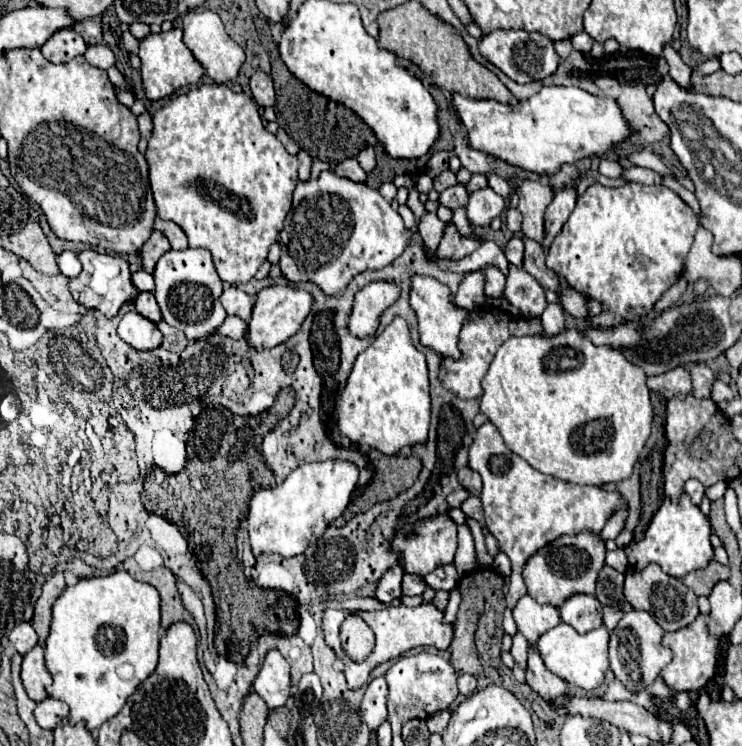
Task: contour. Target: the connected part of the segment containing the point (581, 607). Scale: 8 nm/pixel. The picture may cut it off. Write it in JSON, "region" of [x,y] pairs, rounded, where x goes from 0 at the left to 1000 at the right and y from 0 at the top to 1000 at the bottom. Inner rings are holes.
{"region":[[[774,796],[755,815],[757,834],[768,836],[779,850],[790,850],[811,836],[811,815],[801,799]]]}

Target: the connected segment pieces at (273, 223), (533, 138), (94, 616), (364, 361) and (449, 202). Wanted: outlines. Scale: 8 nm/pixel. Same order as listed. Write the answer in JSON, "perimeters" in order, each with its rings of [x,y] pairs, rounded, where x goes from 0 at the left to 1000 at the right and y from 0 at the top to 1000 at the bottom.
{"perimeters":[[[[275,113],[275,115],[259,118],[253,126],[237,129],[235,134],[229,134],[218,147],[213,147],[205,155],[205,182],[202,182],[199,201],[197,201],[197,214],[202,220],[202,252],[205,252],[205,260],[208,260],[208,268],[210,268],[213,290],[218,295],[237,298],[248,308],[248,314],[253,316],[253,330],[256,332],[280,332],[288,340],[288,357],[291,357],[299,378],[305,378],[305,381],[326,381],[326,378],[334,378],[337,373],[342,373],[342,367],[348,365],[348,359],[358,349],[364,330],[375,322],[375,314],[383,306],[385,287],[394,279],[394,255],[396,255],[396,249],[402,244],[402,214],[399,214],[399,209],[388,206],[383,201],[383,196],[377,193],[377,188],[369,180],[364,180],[361,174],[356,174],[356,166],[350,161],[350,153],[348,153],[342,131],[329,126],[329,123],[318,126],[302,113],[299,115]]],[[[739,115],[693,142],[668,134],[636,134],[620,126],[609,126],[606,134],[628,172],[633,198],[722,233],[747,233],[757,220],[814,206],[849,180],[827,134],[798,129],[782,118]]],[[[167,764],[154,767],[154,769],[148,769],[148,772],[140,772],[140,775],[111,775],[111,777],[105,777],[105,783],[92,786],[92,788],[86,791],[86,796],[84,796],[84,799],[75,804],[75,810],[73,810],[70,842],[67,842],[67,853],[65,853],[65,858],[62,858],[62,893],[65,893],[65,898],[67,898],[70,909],[73,909],[70,920],[65,922],[65,930],[67,930],[70,936],[84,938],[84,941],[89,941],[89,944],[94,946],[94,968],[97,968],[97,971],[105,971],[108,965],[113,965],[121,979],[135,976],[137,968],[154,962],[154,960],[162,954],[162,949],[170,944],[173,933],[175,933],[178,928],[183,928],[186,917],[194,914],[194,912],[208,901],[208,895],[210,895],[210,890],[213,890],[213,861],[216,861],[216,799],[213,799],[213,791],[210,791],[208,786],[181,777],[181,775],[178,775],[173,767],[167,767]]],[[[531,426],[499,466],[488,472],[469,504],[456,542],[456,571],[461,584],[480,598],[499,598],[515,609],[536,609],[544,598],[571,595],[580,571],[580,528],[574,480],[555,461],[550,437]]],[[[615,247],[609,252],[601,252],[596,260],[593,260],[593,273],[606,279],[606,282],[615,282],[615,279],[625,279],[631,273],[631,255],[628,249],[623,247]]]]}

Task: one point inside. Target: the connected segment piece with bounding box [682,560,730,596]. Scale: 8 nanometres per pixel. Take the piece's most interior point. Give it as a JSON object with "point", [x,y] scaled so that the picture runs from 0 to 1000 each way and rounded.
{"point":[945,779]}

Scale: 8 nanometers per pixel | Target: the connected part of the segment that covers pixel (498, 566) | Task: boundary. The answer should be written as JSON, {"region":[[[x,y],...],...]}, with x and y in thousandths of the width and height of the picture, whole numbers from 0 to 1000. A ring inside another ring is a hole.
{"region":[[[673,740],[666,747],[663,763],[681,775],[685,775],[689,769],[689,755],[683,744],[678,740]]]}

